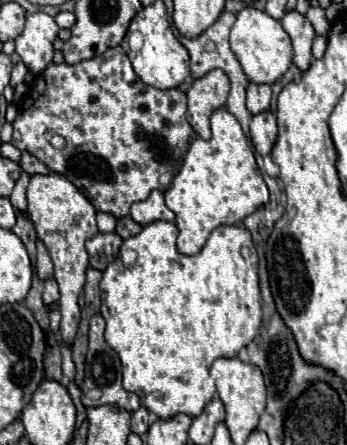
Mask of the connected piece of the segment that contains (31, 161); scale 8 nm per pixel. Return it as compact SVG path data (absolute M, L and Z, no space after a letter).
M27 151L21 153L21 161L19 161L19 165L21 165L21 169L27 171L29 175L35 175L35 173L49 173L49 169L47 169L37 157L29 155Z

